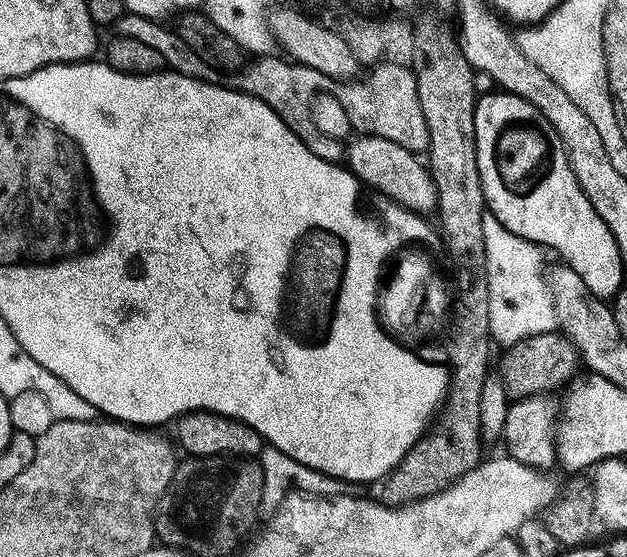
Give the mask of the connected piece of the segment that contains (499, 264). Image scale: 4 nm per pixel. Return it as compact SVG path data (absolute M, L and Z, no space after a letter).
M492 212L483 215L483 245L486 248L487 284L490 288L490 329L493 342L509 347L526 337L557 328L553 294L545 275L543 250L539 244L510 233Z

